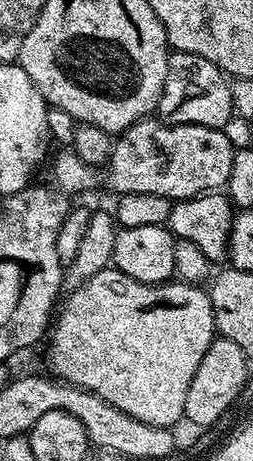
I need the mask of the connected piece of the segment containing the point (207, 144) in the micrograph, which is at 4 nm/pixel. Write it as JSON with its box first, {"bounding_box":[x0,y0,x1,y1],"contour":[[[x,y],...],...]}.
{"bounding_box":[107,118,235,202],"contour":[[[157,118],[137,120],[116,137],[107,161],[109,184],[117,194],[163,194],[174,202],[224,189],[235,151],[227,133],[198,124],[163,124]]]}

